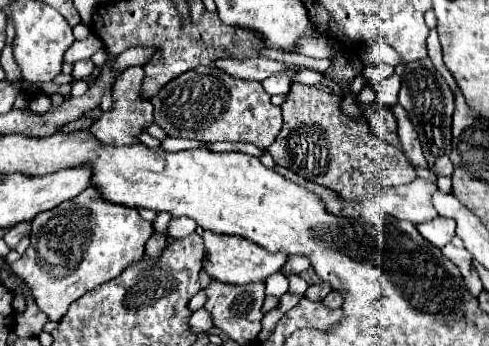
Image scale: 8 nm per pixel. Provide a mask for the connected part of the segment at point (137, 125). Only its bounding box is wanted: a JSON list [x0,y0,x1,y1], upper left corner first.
[90,67,154,145]

